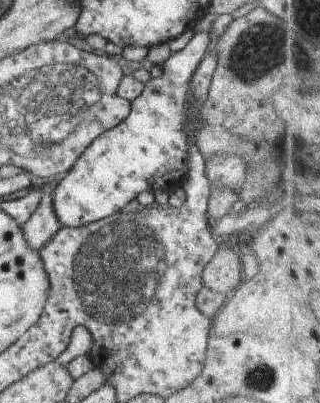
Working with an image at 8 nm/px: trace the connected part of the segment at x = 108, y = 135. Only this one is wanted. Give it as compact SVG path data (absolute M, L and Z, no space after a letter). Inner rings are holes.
M195 32L182 50L171 54L163 63L162 73L157 77L150 77L143 85L141 93L130 101L130 110L120 124L108 129L104 134L96 137L83 151L71 169L50 193L53 215L57 218L59 227L76 228L119 211L128 201L135 198L141 191L153 189L179 189L185 182L188 171L187 143L183 133L185 123L185 93L187 82L196 65L209 51L212 37L207 32Z

